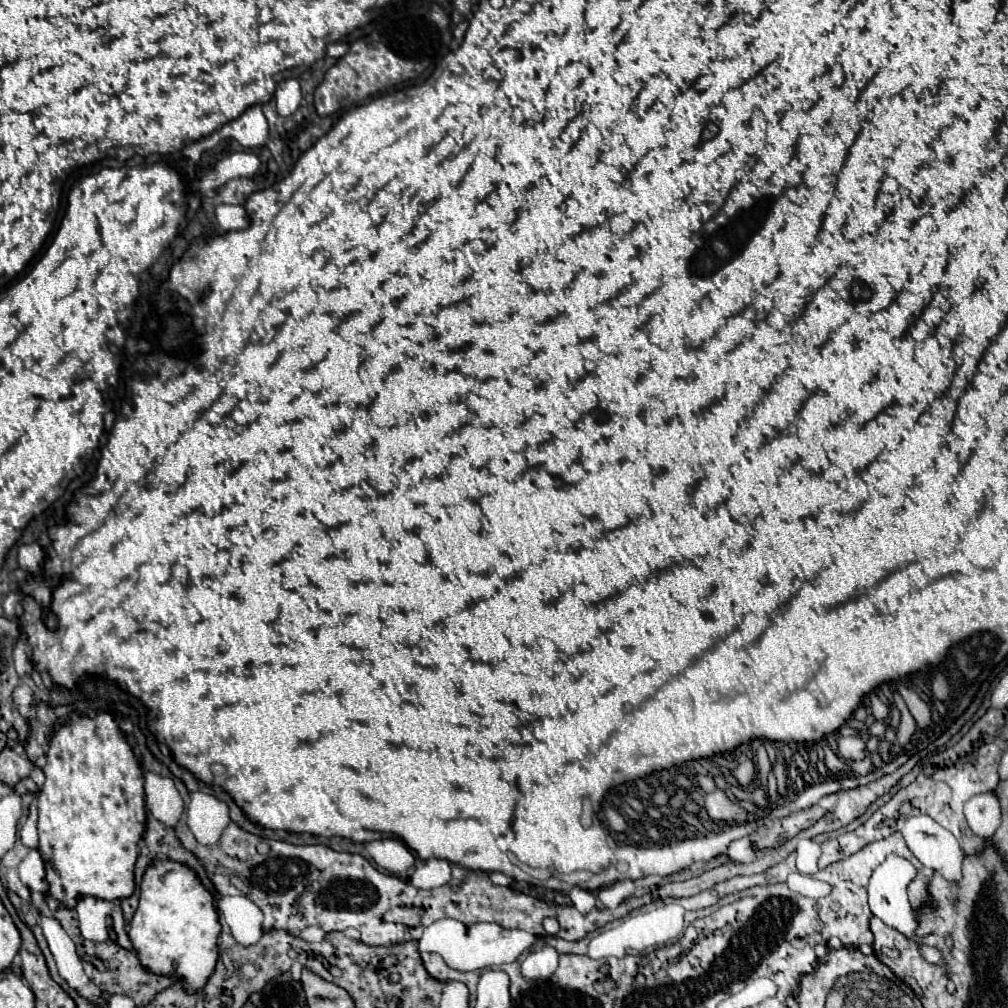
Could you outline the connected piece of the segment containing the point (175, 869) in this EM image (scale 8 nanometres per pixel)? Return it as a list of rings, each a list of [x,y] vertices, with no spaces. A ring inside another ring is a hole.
[[[174,860],[152,862],[144,872],[140,890],[140,904],[128,936],[142,966],[150,972],[164,972],[164,976],[178,974],[188,992],[198,992],[218,960],[220,922],[212,892],[206,890],[194,870]]]

